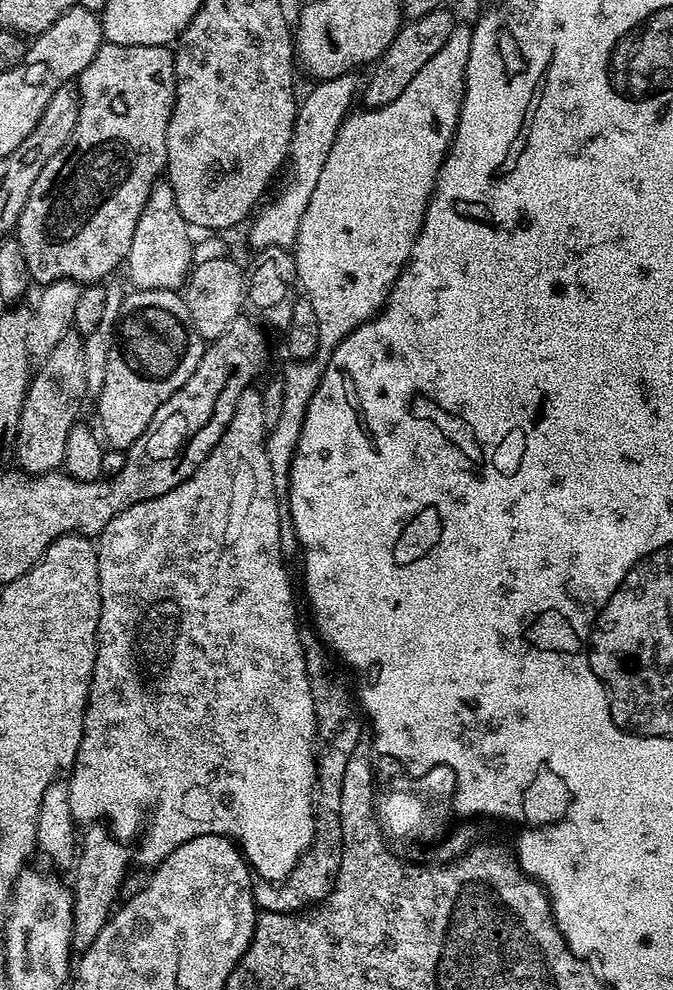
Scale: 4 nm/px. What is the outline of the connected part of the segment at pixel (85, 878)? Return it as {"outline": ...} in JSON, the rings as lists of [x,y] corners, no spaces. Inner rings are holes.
{"outline":[[[92,826],[85,832],[88,833],[85,836],[83,833],[82,847],[79,849],[74,861],[76,881],[71,881],[70,884],[72,894],[72,950],[76,954],[83,954],[94,942],[94,938],[98,938],[98,934],[102,934],[102,926],[106,926],[108,917],[112,915],[114,909],[117,907],[118,899],[116,900],[116,895],[119,894],[120,883],[123,882],[124,875],[128,872],[128,856],[130,860],[130,852],[124,849],[127,847],[121,841],[117,840],[107,827]]]}

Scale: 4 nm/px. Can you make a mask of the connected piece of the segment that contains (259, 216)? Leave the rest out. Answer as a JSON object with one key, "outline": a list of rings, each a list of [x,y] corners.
{"outline":[[[345,74],[335,76],[333,80],[321,80],[313,83],[313,88],[305,96],[303,93],[296,110],[296,121],[288,147],[284,181],[281,182],[276,197],[269,204],[261,203],[247,225],[248,240],[253,244],[253,249],[259,250],[270,246],[288,248],[295,245],[302,214],[306,214],[306,205],[310,203],[310,194],[314,194],[314,186],[318,186],[322,166],[326,166],[326,158],[330,158],[334,138],[342,126],[344,117],[349,115],[353,107],[352,99],[355,96],[357,99],[358,84],[356,88],[354,77],[355,75]]]}

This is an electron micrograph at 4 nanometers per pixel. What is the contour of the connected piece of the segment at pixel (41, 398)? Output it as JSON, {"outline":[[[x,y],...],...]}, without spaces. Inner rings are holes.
{"outline":[[[70,330],[62,334],[58,346],[50,350],[50,354],[42,361],[39,361],[34,375],[31,377],[28,393],[22,406],[22,418],[18,426],[18,438],[16,439],[16,450],[14,460],[23,471],[41,476],[43,472],[55,472],[64,463],[66,454],[67,435],[71,428],[78,422],[76,415],[80,412],[80,403],[89,395],[86,384],[86,350],[84,349],[85,337],[79,332]]]}

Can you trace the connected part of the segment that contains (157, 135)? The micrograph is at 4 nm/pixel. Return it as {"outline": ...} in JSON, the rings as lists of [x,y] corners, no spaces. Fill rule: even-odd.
{"outline":[[[101,43],[98,54],[78,77],[78,95],[80,109],[78,122],[66,138],[66,146],[42,166],[42,174],[38,174],[38,182],[30,190],[30,198],[26,198],[26,206],[22,210],[20,220],[16,223],[14,238],[22,246],[22,255],[26,258],[26,266],[30,266],[30,274],[37,285],[43,286],[55,280],[74,280],[77,284],[95,284],[109,279],[108,275],[116,267],[123,265],[128,259],[130,242],[134,242],[134,226],[138,226],[138,218],[142,214],[142,206],[146,198],[152,193],[152,185],[165,175],[168,163],[166,162],[166,126],[170,122],[170,114],[176,97],[176,75],[174,62],[176,57],[171,47],[159,44],[158,46],[122,46],[121,44]]]}

